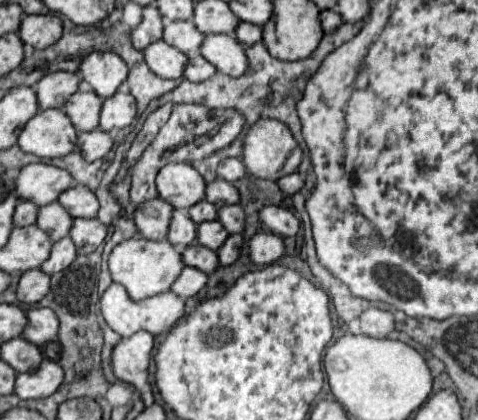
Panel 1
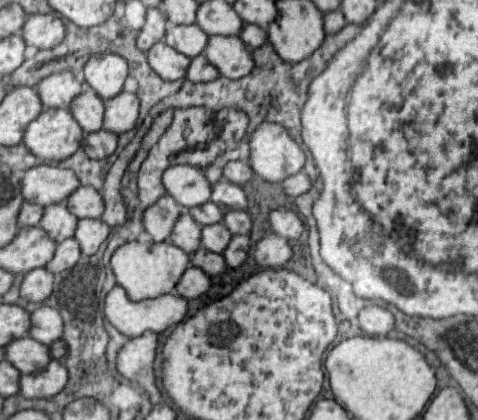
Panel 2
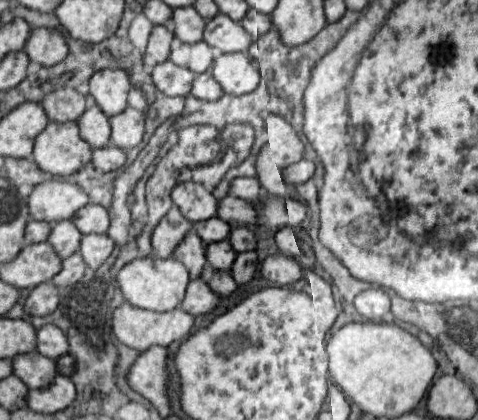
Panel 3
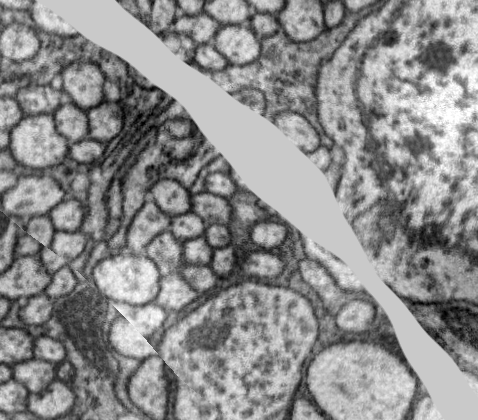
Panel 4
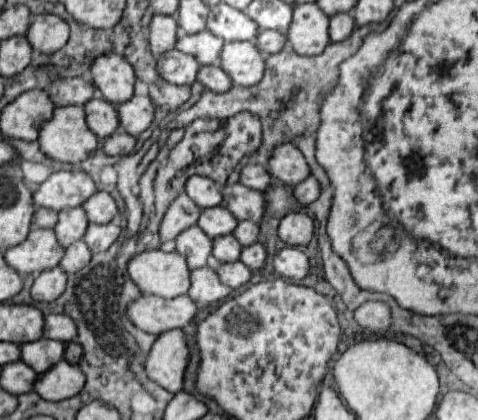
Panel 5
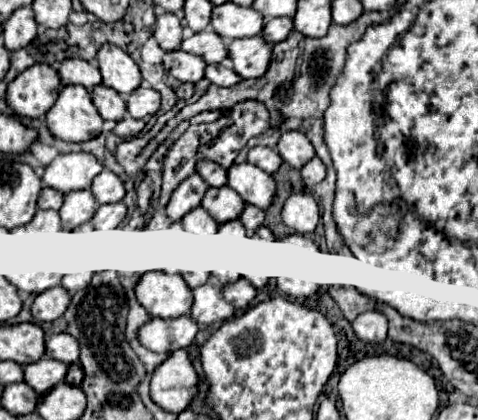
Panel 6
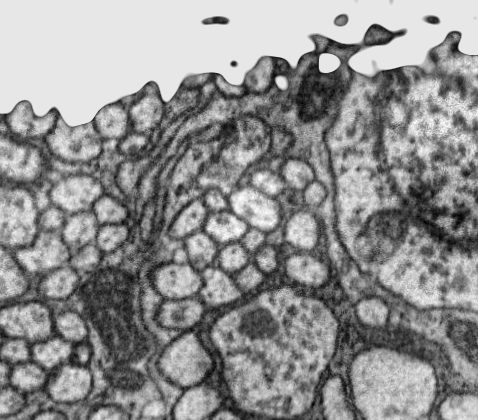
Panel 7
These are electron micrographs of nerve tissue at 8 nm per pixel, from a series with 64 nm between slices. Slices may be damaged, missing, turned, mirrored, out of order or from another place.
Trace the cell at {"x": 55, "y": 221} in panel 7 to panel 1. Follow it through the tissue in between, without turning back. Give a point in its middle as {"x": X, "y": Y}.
{"x": 26, "y": 215}

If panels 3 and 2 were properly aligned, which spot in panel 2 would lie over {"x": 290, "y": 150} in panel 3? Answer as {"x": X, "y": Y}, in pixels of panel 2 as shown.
{"x": 292, "y": 165}

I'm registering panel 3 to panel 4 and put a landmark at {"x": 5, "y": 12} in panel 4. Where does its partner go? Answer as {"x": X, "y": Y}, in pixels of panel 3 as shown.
{"x": 36, "y": 16}

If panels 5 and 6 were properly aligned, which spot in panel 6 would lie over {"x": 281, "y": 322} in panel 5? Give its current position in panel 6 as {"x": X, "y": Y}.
{"x": 279, "y": 341}

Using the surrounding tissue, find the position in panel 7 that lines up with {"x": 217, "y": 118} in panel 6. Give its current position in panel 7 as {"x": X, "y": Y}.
{"x": 215, "y": 132}

